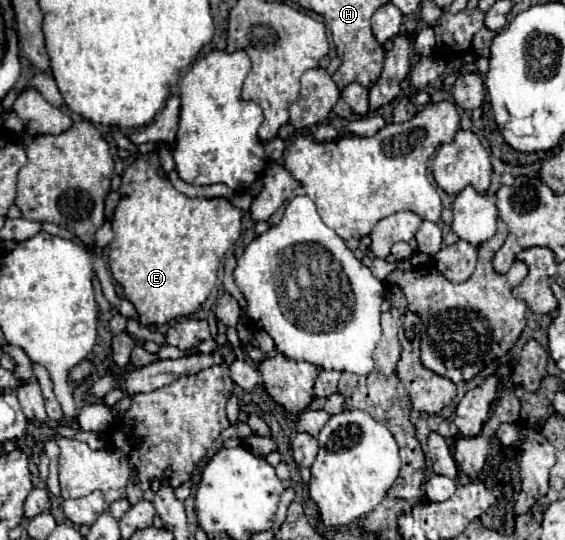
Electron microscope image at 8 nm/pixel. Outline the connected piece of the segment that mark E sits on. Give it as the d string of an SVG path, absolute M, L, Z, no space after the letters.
M157 153L141 155L129 165L121 175L121 201L111 221L115 239L109 245L109 267L113 279L123 287L125 299L135 305L141 325L165 325L175 317L193 315L215 287L221 257L241 235L241 211L237 207L227 199L189 199L175 191L167 179L159 177L157 167Z

